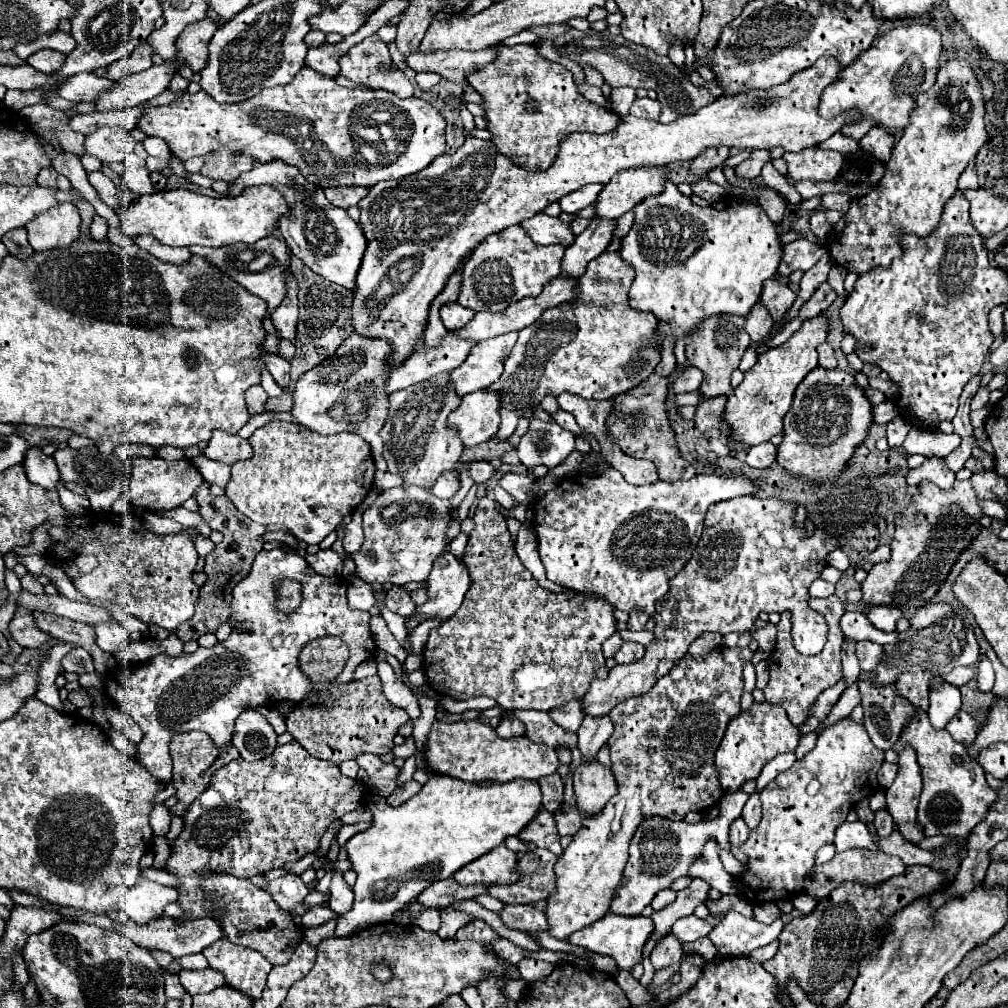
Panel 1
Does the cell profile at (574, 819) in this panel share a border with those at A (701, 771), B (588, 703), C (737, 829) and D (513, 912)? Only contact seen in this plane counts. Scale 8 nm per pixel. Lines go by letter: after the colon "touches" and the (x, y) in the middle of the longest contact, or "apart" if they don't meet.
A: touches (578, 829)
B: apart
C: apart
D: apart

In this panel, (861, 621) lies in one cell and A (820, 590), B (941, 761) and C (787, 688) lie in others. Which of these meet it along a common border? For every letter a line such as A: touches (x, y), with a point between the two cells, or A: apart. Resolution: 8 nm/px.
A: apart
B: apart
C: touches (839, 624)

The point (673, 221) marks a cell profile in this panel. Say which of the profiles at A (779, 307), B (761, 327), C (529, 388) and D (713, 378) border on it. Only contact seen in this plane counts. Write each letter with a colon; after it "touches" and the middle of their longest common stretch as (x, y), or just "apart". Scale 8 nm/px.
A: touches (761, 286)
B: touches (751, 306)
C: touches (634, 308)
D: touches (713, 316)

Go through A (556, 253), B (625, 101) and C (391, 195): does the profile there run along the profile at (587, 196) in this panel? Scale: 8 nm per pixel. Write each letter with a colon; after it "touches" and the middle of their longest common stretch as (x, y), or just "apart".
A: apart
B: apart
C: touches (579, 188)

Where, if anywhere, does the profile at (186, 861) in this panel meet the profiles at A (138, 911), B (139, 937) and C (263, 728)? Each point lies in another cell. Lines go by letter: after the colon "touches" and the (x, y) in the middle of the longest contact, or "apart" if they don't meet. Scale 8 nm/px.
A: touches (177, 894)
B: touches (190, 920)
C: touches (259, 758)

